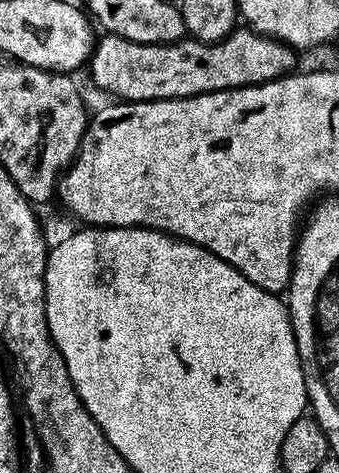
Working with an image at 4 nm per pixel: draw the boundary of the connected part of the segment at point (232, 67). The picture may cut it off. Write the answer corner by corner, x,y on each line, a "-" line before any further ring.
251,28
243,29
231,30
220,42
181,40
175,44
131,42
117,34
105,33
92,51
92,82
125,102
165,102
171,98
237,90
240,86
257,86
293,73
297,51
276,38
267,38

